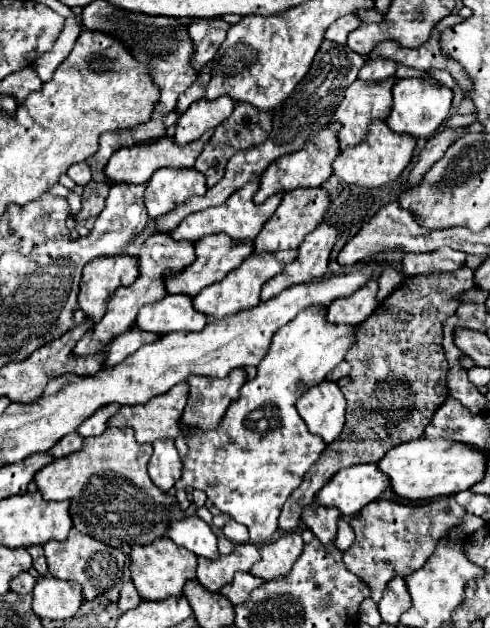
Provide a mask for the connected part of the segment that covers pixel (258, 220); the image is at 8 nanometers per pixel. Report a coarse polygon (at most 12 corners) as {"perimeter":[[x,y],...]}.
{"perimeter":[[259,182],[239,188],[225,204],[189,214],[171,238],[197,242],[225,232],[255,238],[281,202],[253,202]]}

